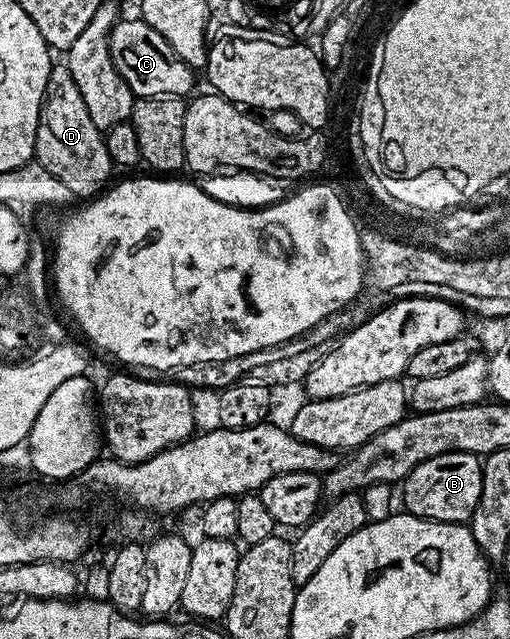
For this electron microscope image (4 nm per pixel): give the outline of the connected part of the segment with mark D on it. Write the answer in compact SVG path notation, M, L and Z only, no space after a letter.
M65 66L51 67L48 74L48 86L38 115L34 155L37 163L60 178L75 197L90 198L101 193L112 171L103 129L92 122L92 114L88 114L88 106L84 106L84 94L80 94Z

